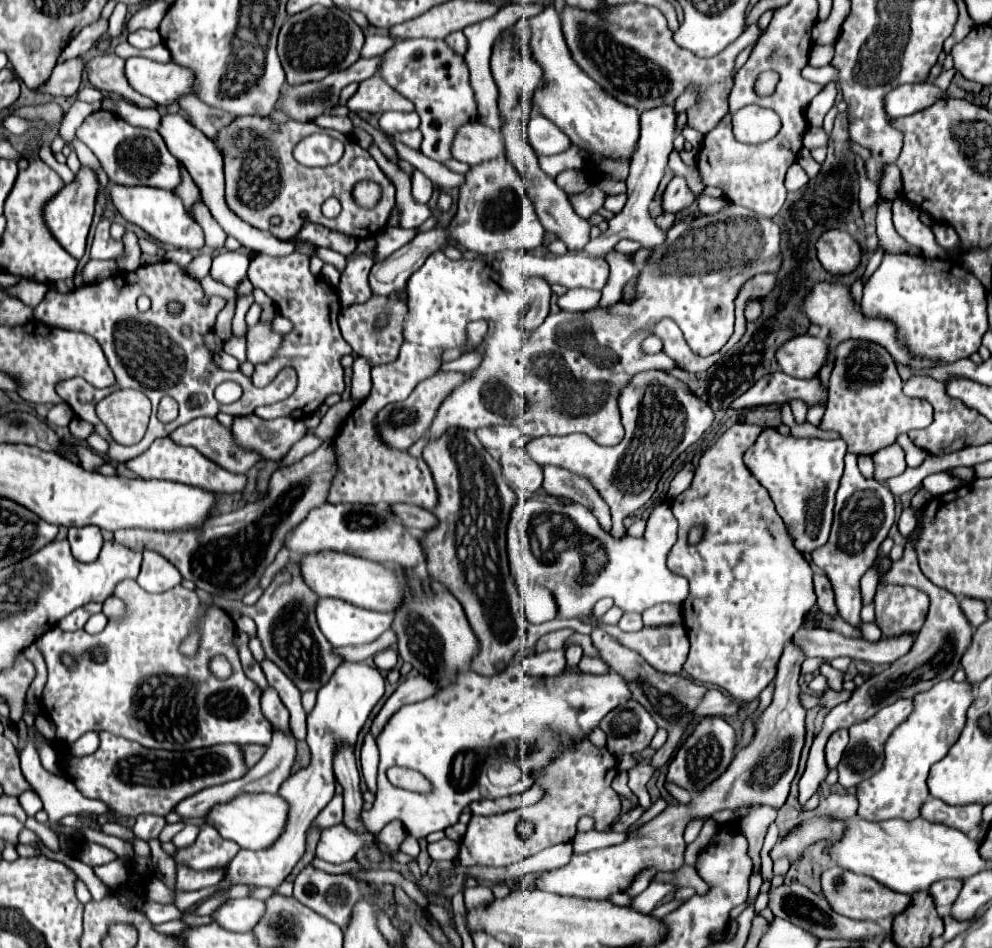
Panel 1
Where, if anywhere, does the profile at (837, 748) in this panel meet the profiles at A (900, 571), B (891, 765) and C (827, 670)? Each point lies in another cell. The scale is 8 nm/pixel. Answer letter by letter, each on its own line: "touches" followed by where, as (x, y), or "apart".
A: touches (825, 745)
B: apart
C: apart

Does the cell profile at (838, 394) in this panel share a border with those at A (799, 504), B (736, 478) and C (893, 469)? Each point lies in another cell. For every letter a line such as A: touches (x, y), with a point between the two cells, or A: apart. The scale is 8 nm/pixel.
A: touches (845, 442)
B: apart
C: touches (882, 447)

